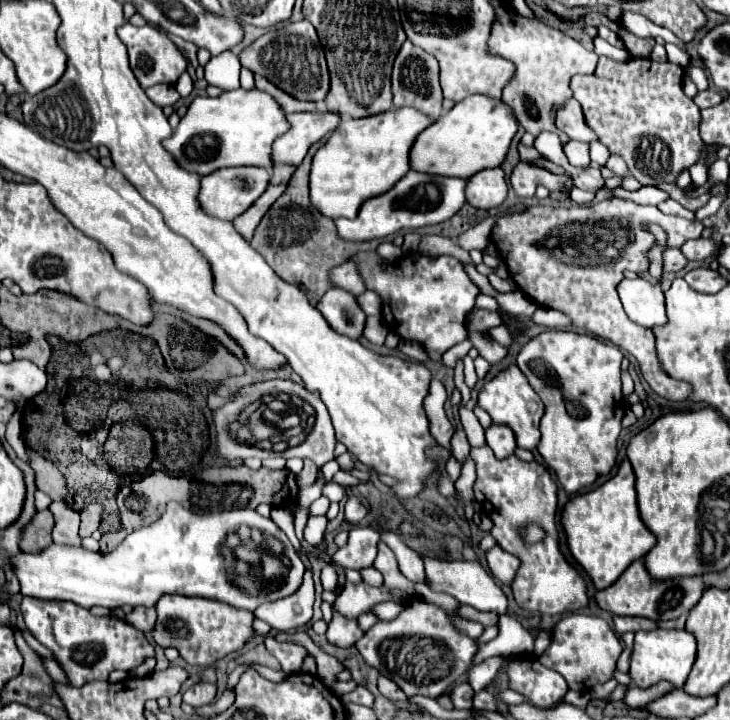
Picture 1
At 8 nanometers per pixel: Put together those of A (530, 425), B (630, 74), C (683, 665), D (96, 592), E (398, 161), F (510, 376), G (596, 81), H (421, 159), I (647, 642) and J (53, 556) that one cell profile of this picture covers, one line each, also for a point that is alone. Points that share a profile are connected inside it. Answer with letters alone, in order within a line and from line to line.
A F
B G
C I
D J
E
H

